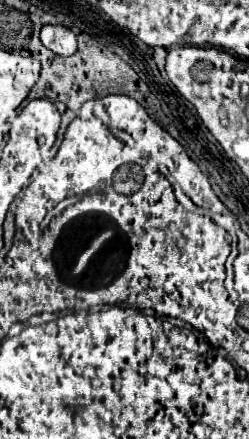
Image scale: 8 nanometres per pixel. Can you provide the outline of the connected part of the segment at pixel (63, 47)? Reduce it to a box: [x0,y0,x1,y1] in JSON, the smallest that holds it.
[40,25,78,55]

